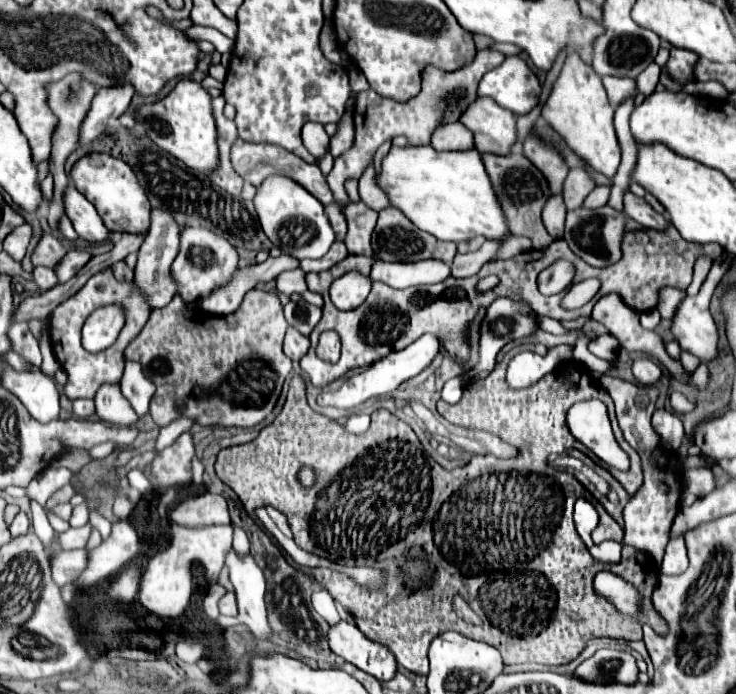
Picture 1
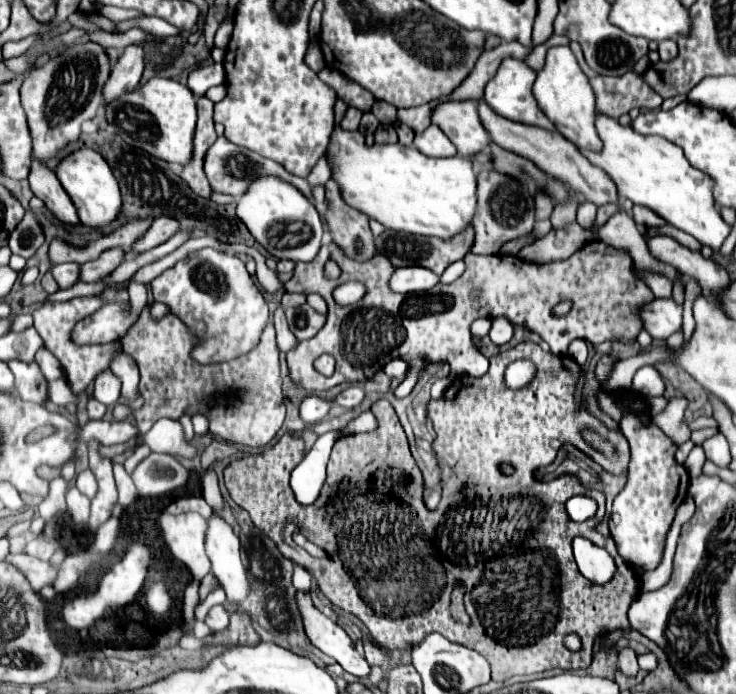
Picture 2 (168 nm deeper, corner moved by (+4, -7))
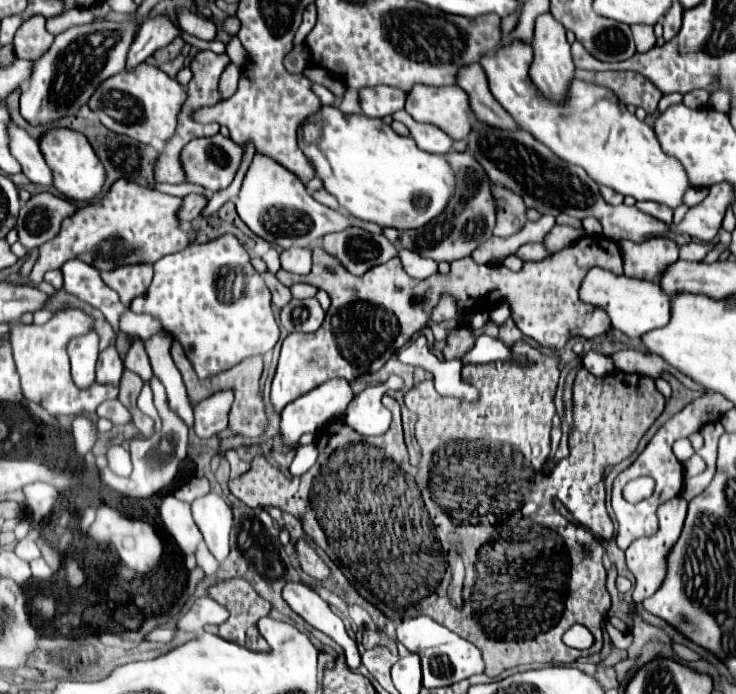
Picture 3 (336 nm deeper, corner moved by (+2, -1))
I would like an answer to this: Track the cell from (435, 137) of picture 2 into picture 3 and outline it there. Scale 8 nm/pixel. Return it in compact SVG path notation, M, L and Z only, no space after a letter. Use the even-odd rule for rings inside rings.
M405 110L395 112L393 120L399 120L399 122L403 122L409 128L411 138L417 142L419 150L431 152L431 154L447 154L447 152L453 150L451 148L453 140L443 130L439 130L439 128L435 128L431 124L419 124L419 122L415 122Z

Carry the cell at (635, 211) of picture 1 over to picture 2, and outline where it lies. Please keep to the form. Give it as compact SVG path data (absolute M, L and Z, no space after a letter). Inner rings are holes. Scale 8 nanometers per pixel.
M479 100L479 114L481 114L481 122L485 124L491 140L509 150L509 152L517 152L519 156L525 156L527 160L533 160L533 164L537 164L537 168L541 168L545 174L553 176L555 180L561 180L561 184L569 186L573 192L583 194L589 202L603 206L603 204L619 204L619 196L617 196L617 188L613 184L613 180L609 178L607 172L603 172L601 168L593 166L569 140L565 140L561 134L539 128L539 126L527 126L527 124L519 124L513 120L507 120L503 116L499 116L497 112L493 112L483 100Z

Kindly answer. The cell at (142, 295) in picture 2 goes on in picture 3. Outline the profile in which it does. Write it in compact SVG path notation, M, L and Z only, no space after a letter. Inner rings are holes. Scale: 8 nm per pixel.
M137 340L133 342L133 346L129 348L127 356L125 356L125 368L139 374L143 380L149 380L153 376L153 370L151 370L151 364L149 364L149 356L145 352L145 346L143 346L143 340Z

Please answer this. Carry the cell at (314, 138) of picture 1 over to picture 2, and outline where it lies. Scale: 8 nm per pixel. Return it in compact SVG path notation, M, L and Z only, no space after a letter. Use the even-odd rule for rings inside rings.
M323 154L323 156L317 160L317 164L313 166L313 170L309 172L307 180L309 180L311 186L315 186L315 184L325 184L329 178L331 178L331 168L329 168L327 156Z

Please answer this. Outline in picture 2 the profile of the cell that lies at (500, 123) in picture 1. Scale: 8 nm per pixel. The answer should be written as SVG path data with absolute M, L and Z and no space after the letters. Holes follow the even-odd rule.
M475 100L441 102L433 112L433 124L437 124L447 138L455 144L457 154L471 158L491 144Z

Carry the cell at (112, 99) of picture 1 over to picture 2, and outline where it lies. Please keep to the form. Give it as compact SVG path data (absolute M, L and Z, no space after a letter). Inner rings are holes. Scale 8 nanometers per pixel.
M131 44L125 48L125 52L121 54L121 58L117 60L117 64L113 66L109 80L105 82L103 88L103 106L111 104L113 100L117 100L119 96L133 92L139 86L141 74L145 68L145 52L141 46Z

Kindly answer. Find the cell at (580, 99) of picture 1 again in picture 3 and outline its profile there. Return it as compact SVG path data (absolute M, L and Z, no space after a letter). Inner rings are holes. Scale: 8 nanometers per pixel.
M549 12L541 14L541 18L535 22L535 38L531 40L531 46L533 46L533 52L535 52L533 64L529 68L531 80L535 82L535 86L547 98L561 102L565 98L565 94L567 94L569 82L575 78L575 74L573 74L575 66L573 66L573 60L571 60L571 46L567 44L563 24L557 22Z

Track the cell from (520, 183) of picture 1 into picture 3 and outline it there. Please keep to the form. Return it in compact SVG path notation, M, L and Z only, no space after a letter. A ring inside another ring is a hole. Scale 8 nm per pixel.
M495 184L491 186L491 190L493 190L493 196L499 202L497 224L495 224L493 234L499 236L499 238L507 238L507 236L517 234L525 226L525 222L527 222L525 220L527 206L523 204L523 198L517 196L517 194L513 194L511 190L495 186Z

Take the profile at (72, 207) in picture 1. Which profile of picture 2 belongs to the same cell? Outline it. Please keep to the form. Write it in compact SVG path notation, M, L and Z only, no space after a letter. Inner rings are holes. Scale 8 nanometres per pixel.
M33 160L29 184L31 184L33 194L45 202L45 206L53 212L53 216L59 222L65 222L65 224L71 224L71 226L81 224L77 208L75 208L75 204L71 204L73 200L69 198L69 194L59 184L55 172L51 172L45 164Z

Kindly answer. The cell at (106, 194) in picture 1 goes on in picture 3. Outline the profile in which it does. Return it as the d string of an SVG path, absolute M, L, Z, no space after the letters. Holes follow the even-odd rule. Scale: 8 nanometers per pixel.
M51 128L39 138L41 154L53 172L53 186L71 200L91 200L101 192L105 170L95 156L89 140L69 128Z

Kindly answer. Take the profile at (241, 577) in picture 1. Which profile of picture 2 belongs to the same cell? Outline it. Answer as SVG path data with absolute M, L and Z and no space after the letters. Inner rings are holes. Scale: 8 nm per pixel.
M217 514L209 518L205 548L213 564L213 574L219 578L221 586L227 592L227 602L231 606L237 606L239 602L247 600L251 584L247 578L247 570L241 562L239 536L235 536L231 526Z

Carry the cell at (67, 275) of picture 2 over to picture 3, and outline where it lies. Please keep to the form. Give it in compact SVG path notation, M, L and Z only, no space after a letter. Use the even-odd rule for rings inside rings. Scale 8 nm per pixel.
M69 260L63 264L61 268L63 278L65 278L65 290L73 296L77 296L79 300L91 304L93 308L99 308L105 318L109 320L109 324L121 334L119 330L119 316L127 310L121 300L119 294L115 290L111 290L103 280L101 274L85 262L79 260Z

